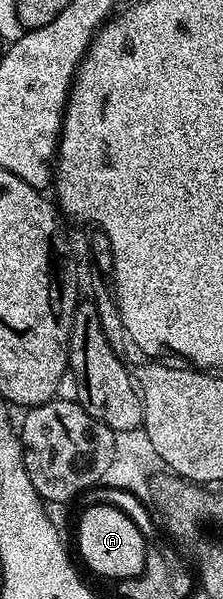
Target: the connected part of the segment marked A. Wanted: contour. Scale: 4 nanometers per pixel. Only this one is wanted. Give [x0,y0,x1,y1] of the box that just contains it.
[79,503,149,581]

